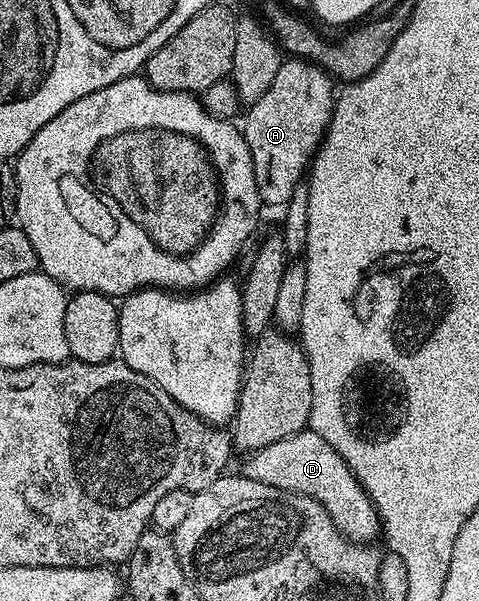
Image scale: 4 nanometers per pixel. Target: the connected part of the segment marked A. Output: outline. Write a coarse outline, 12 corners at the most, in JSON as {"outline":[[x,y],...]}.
{"outline":[[282,61],[244,111],[255,188],[288,206],[333,119],[334,79]]}

